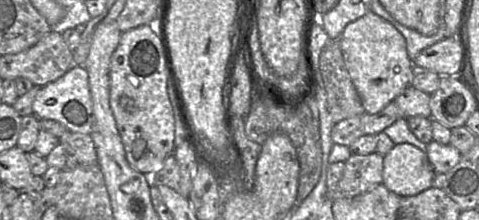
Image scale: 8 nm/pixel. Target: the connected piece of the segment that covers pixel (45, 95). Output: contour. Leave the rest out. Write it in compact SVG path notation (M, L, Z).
M76 66L57 81L39 89L33 103L38 119L52 120L71 132L90 135L94 131L95 115L89 87L89 75L84 66Z

